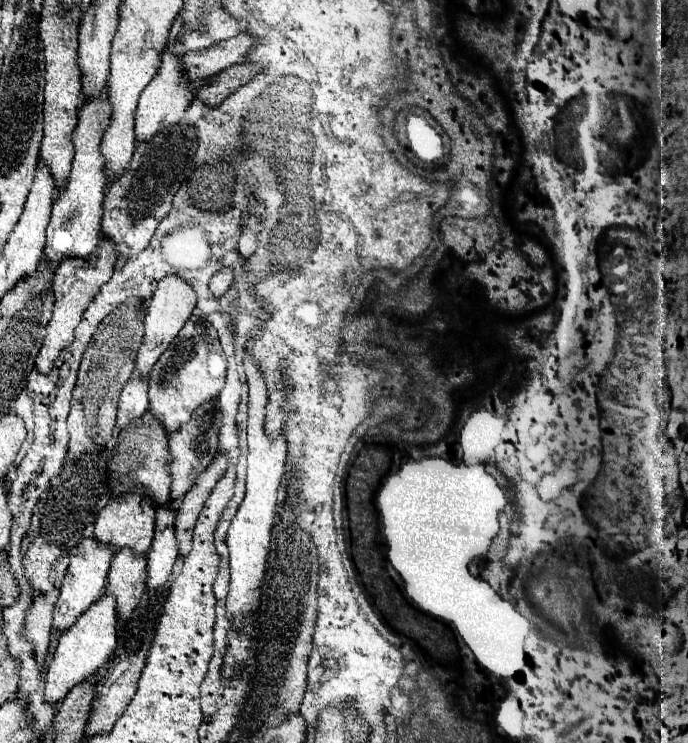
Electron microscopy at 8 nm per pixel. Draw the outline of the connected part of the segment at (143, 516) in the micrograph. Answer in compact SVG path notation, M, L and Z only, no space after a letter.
M136 490L132 494L126 494L122 500L110 500L108 506L98 514L94 536L102 546L108 546L112 552L118 552L122 548L130 548L136 558L144 558L152 546L154 536L154 506L144 496L142 490Z

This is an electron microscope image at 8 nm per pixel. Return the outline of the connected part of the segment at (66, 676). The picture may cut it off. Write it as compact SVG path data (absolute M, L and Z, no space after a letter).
M100 596L68 630L68 634L62 634L58 638L56 652L46 668L46 686L44 686L44 698L48 704L60 704L66 694L82 684L88 682L108 660L112 658L116 650L116 602L114 598Z

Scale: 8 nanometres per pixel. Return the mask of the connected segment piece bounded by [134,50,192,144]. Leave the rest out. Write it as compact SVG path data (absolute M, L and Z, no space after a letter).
M168 52L164 56L164 62L158 70L158 74L152 78L152 82L146 86L146 90L142 92L138 106L136 106L136 114L134 114L134 136L136 142L150 142L162 128L174 126L182 120L186 108L192 102L192 90L190 90L190 82L180 82L180 70L176 70L176 52Z

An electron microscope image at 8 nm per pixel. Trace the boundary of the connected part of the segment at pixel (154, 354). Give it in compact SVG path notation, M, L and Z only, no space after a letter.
M166 276L158 284L158 288L156 288L156 292L154 292L150 304L148 304L146 316L144 316L146 332L144 332L144 340L138 348L138 354L136 354L136 362L134 362L134 370L136 370L138 376L146 378L150 374L150 370L158 362L160 354L168 348L168 344L178 336L178 330L182 330L186 320L192 316L194 306L196 306L196 294L192 292L192 288L182 278Z

